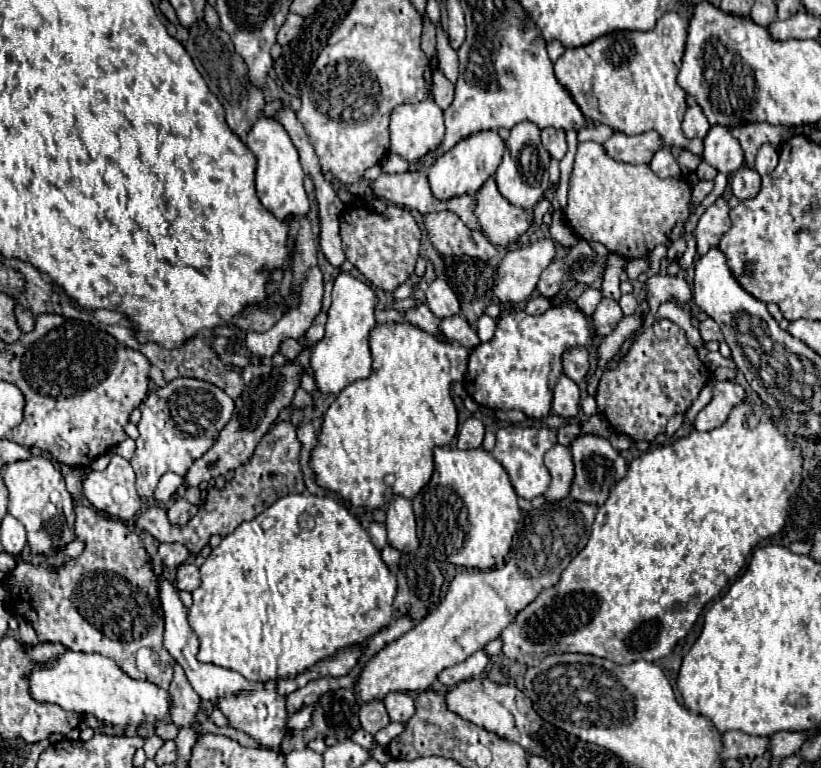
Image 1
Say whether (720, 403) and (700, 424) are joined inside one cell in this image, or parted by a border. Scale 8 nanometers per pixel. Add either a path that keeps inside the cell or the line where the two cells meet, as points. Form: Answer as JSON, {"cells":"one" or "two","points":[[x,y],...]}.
{"cells":"one","points":[[712,415]]}

